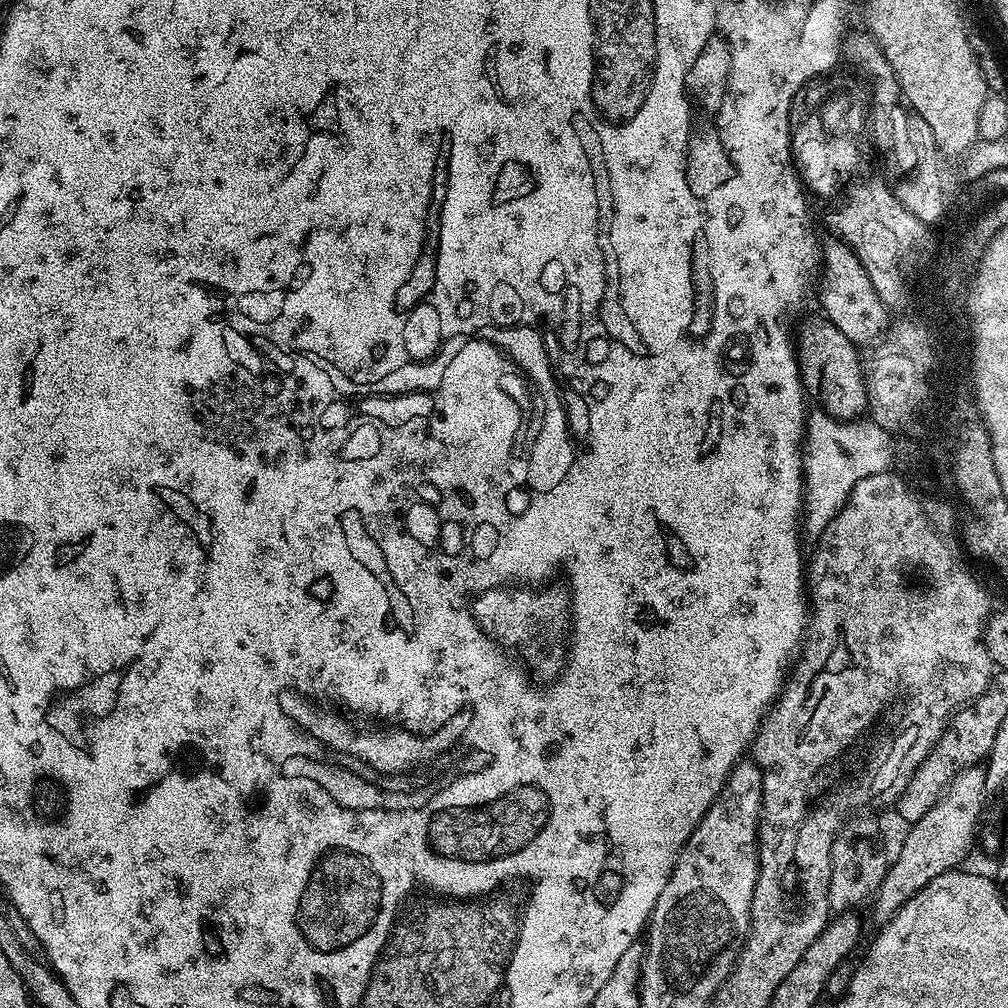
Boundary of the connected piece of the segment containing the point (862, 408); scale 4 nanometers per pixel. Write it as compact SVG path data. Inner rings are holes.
M826 318L819 319L810 321L805 326L804 333L798 336L796 358L800 362L800 378L804 381L807 395L811 399L813 396L820 403L817 405L827 412L829 416L845 422L859 420L869 411L862 356L860 358L859 354L856 353L859 352L857 345L852 344L850 338L846 338L846 334L842 334L842 330L838 330L838 326L834 326Z

